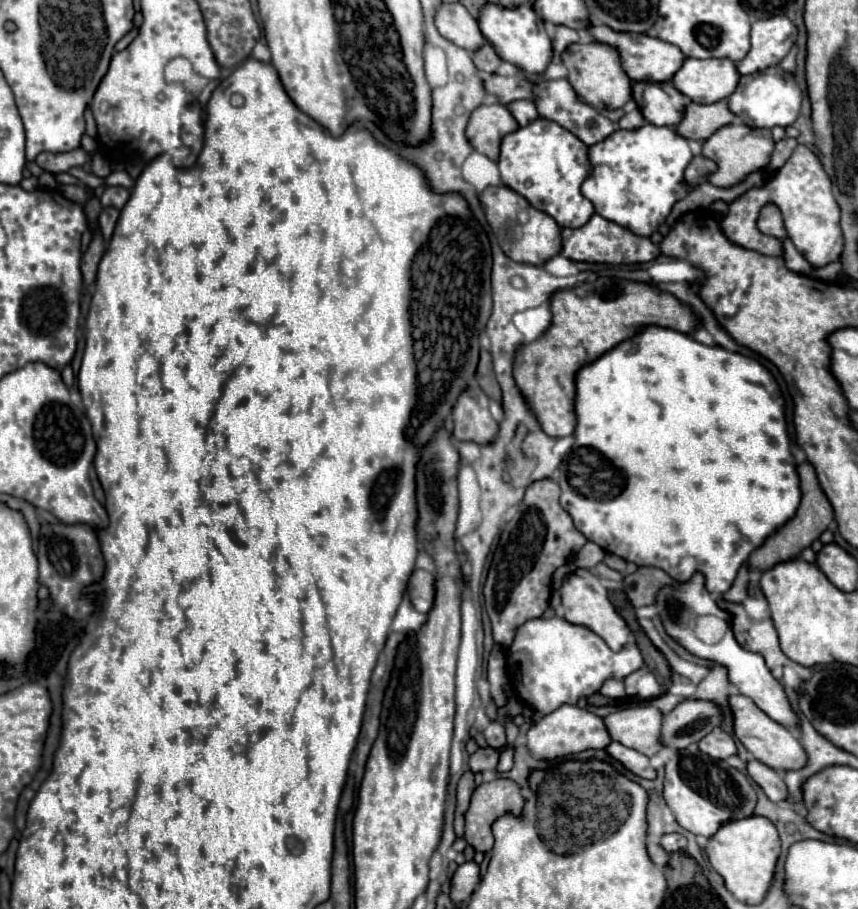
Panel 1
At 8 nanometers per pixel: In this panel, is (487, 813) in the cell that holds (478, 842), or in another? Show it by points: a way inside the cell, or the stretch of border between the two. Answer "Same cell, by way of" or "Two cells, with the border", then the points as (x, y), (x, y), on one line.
Same cell, by way of (484, 828)

